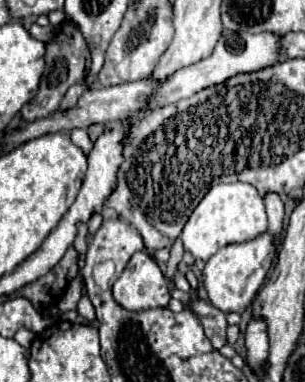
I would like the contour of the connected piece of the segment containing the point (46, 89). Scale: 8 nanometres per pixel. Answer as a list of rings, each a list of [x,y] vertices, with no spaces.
[[[65,17],[59,25],[57,25],[57,31],[55,31],[55,37],[45,43],[45,71],[41,75],[41,83],[39,83],[39,91],[37,95],[21,109],[21,117],[25,121],[35,121],[35,119],[43,119],[43,117],[51,117],[57,109],[59,109],[59,103],[65,95],[65,91],[79,83],[83,77],[85,77],[85,63],[91,63],[91,55],[89,55],[89,47],[77,27],[75,21],[71,21],[69,17]]]

